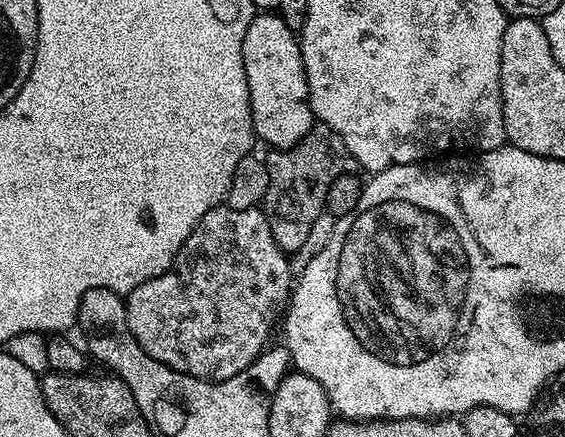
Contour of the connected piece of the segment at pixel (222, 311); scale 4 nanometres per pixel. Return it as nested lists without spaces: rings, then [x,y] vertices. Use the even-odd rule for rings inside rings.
[[[222,206],[207,210],[207,214],[203,214],[203,218],[199,218],[195,230],[191,230],[187,242],[183,242],[183,246],[177,252],[177,257],[173,260],[173,265],[163,274],[151,278],[147,282],[143,282],[134,292],[128,293],[127,311],[131,334],[135,334],[139,346],[143,346],[143,350],[147,354],[151,354],[151,358],[163,362],[166,370],[172,370],[174,373],[182,376],[194,376],[200,380],[208,380],[210,382],[220,382],[235,378],[235,374],[239,374],[243,370],[250,368],[257,361],[258,356],[266,351],[265,339],[268,338],[269,331],[273,328],[273,323],[276,320],[278,323],[279,317],[282,315],[283,309],[286,307],[291,295],[289,260],[290,257],[275,242],[275,238],[271,234],[271,226],[260,207],[235,210],[228,206]]]

